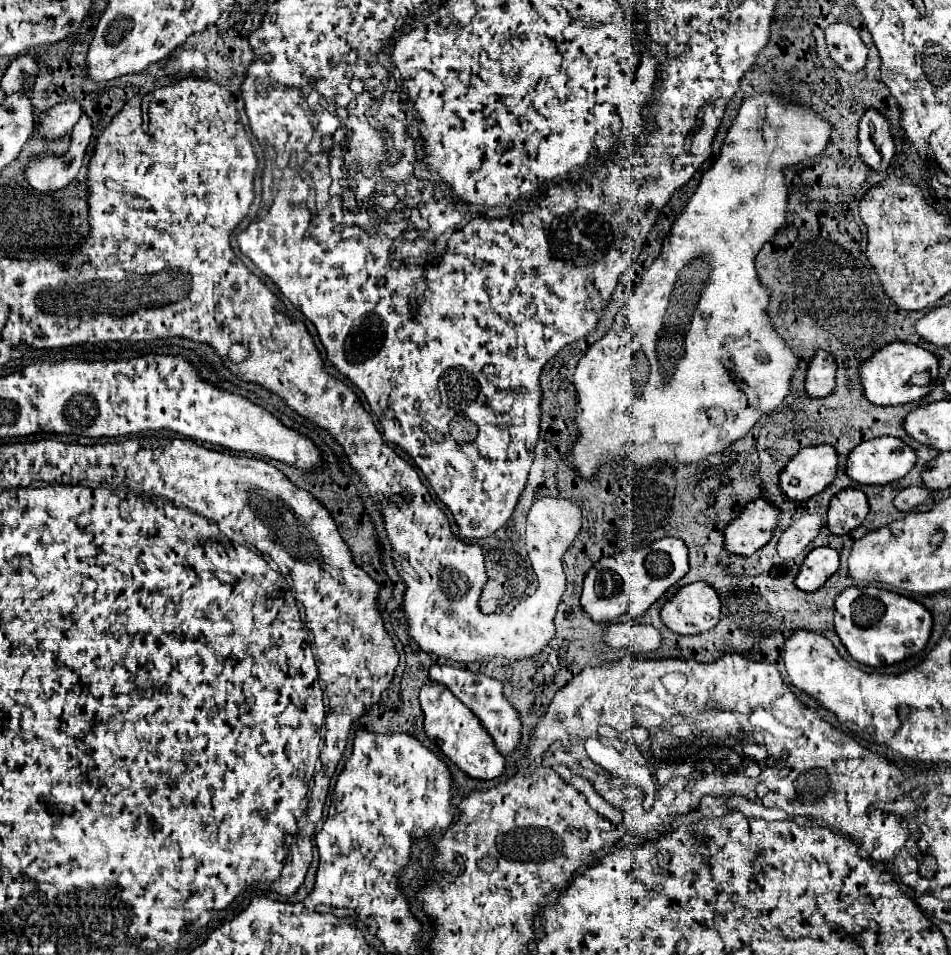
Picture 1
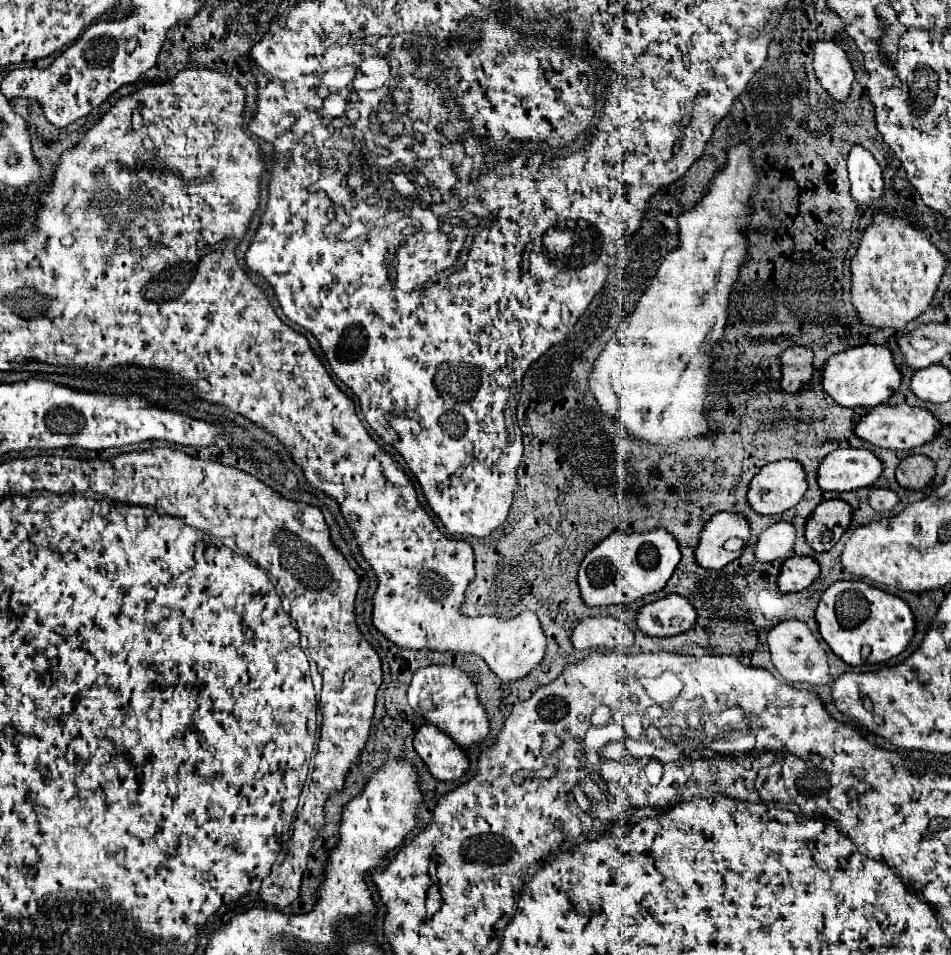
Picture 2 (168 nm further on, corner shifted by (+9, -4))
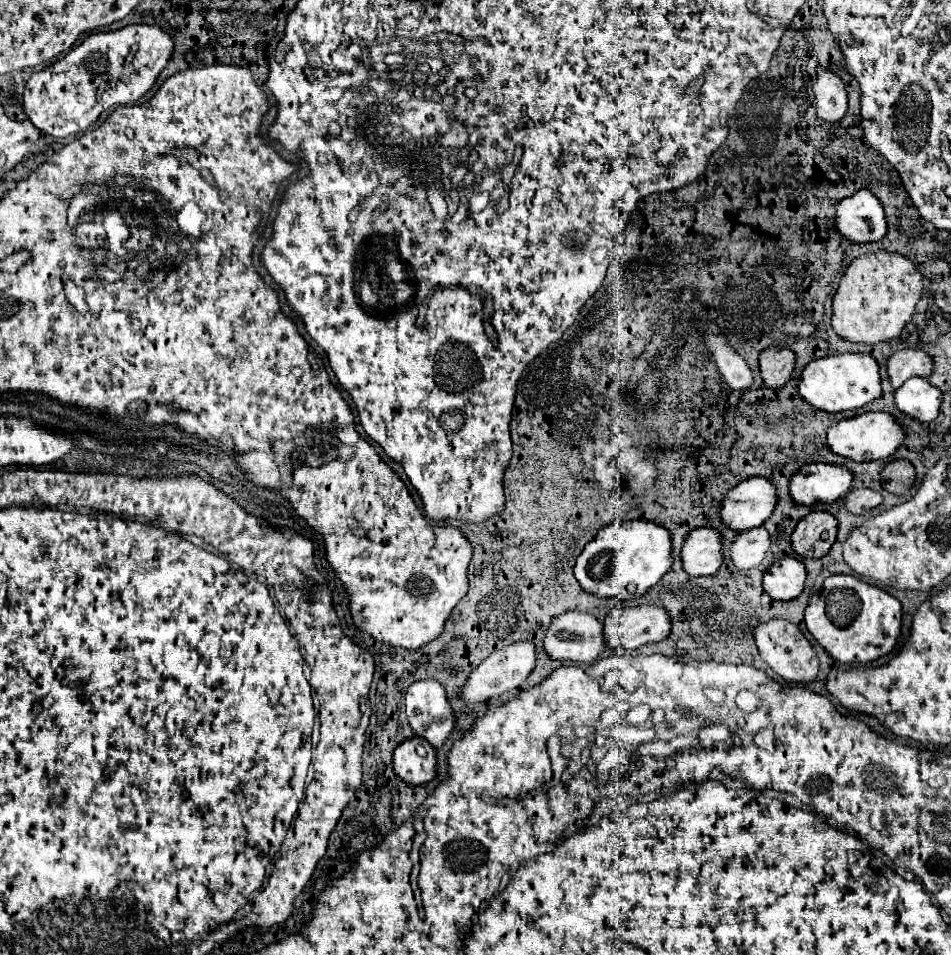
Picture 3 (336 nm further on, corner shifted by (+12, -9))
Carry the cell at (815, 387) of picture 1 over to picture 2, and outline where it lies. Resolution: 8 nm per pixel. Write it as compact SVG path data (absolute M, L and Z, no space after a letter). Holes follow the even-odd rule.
M794 346L788 348L782 356L782 390L786 392L798 392L800 388L804 388L804 384L808 384L808 380L812 380L814 368L812 368L812 350L804 348L804 346Z

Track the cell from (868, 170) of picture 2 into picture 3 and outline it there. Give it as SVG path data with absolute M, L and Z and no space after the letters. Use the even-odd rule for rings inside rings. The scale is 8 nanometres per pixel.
M867 189L841 199L835 213L835 231L841 239L857 245L881 241L887 233L887 223L879 199Z

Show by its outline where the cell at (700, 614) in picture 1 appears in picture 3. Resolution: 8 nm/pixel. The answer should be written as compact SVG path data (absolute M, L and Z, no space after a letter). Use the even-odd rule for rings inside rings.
M615 607L603 621L607 647L637 649L667 639L671 619L661 607Z

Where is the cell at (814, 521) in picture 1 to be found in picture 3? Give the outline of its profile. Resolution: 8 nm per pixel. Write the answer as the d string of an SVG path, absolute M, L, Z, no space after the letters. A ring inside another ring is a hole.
M763 527L747 529L739 533L729 549L731 561L737 569L753 569L757 567L771 547L771 537Z

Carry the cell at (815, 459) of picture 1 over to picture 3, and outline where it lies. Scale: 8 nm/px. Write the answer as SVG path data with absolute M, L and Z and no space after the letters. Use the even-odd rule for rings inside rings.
M751 477L723 495L721 523L733 531L761 527L777 503L775 487L763 477Z

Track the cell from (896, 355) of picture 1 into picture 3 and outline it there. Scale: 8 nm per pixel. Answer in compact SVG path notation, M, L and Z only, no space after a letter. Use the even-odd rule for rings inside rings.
M829 355L823 359L815 359L807 365L801 373L801 381L797 391L805 403L819 411L827 413L841 413L841 411L855 411L861 409L865 403L881 397L881 377L879 365L871 355Z

